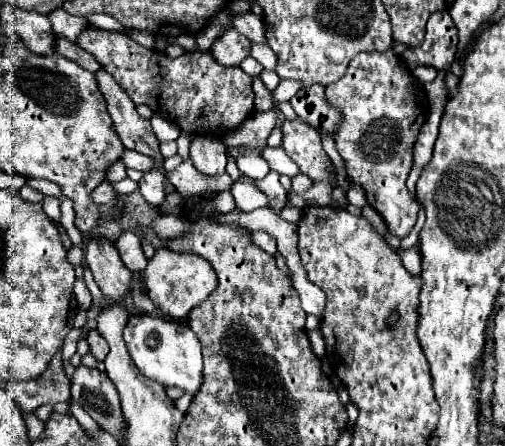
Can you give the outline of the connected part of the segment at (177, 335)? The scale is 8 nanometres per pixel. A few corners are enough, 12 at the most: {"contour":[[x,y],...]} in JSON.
{"contour":[[132,315],[132,361],[196,395],[202,349],[186,321]]}

